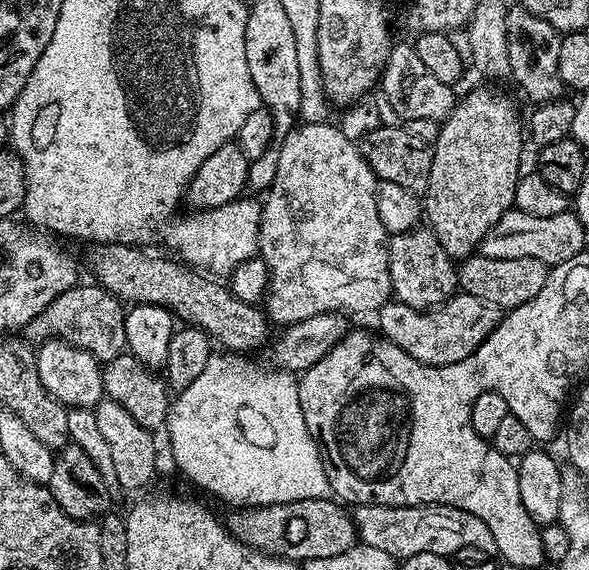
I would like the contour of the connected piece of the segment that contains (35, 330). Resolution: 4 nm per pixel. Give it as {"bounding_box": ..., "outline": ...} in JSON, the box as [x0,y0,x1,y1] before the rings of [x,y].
{"bounding_box":[22,284,125,364],"outline":[[[77,284],[62,292],[42,314],[28,322],[22,330],[23,337],[33,344],[49,340],[70,342],[83,350],[89,350],[101,364],[110,364],[118,355],[125,353],[125,303],[101,285],[91,285]]]}

